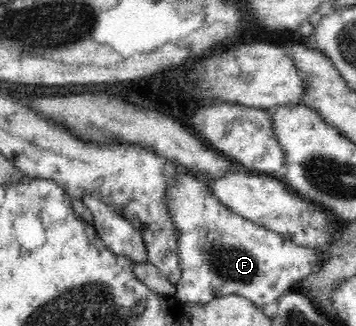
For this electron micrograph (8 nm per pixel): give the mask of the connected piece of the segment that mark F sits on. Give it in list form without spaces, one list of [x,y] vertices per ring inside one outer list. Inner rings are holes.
[[[178,168],[177,172],[173,173],[173,177],[170,177],[165,182],[163,203],[165,205],[166,213],[169,214],[169,219],[172,221],[174,232],[176,233],[177,255],[180,259],[180,266],[182,269],[181,277],[175,284],[176,293],[175,299],[179,300],[183,305],[190,302],[193,304],[209,303],[211,300],[217,299],[217,297],[225,297],[231,294],[241,294],[248,297],[251,301],[255,302],[258,306],[263,307],[267,303],[275,302],[277,297],[281,295],[285,290],[300,283],[305,277],[311,273],[315,273],[317,270],[315,250],[293,243],[287,237],[284,237],[280,233],[271,231],[262,225],[257,225],[252,221],[246,220],[243,217],[235,215],[235,213],[229,212],[229,209],[225,208],[216,197],[211,195],[209,188],[204,184],[204,180],[197,179],[193,173]]]

